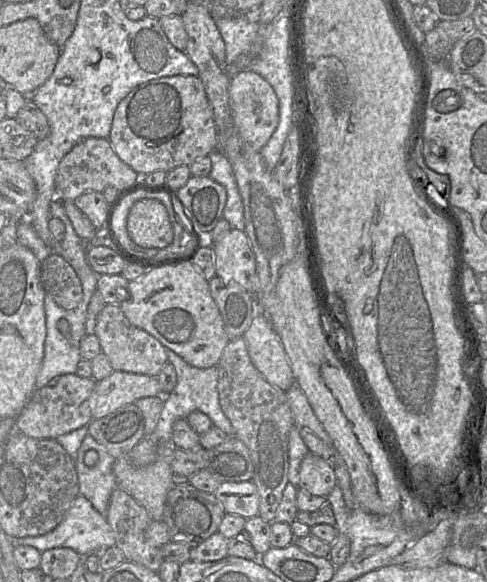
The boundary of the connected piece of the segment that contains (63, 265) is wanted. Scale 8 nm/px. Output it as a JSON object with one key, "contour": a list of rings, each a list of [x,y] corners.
{"contour":[[[49,255],[40,263],[41,282],[46,293],[65,310],[78,307],[83,289],[75,270],[61,256]]]}

